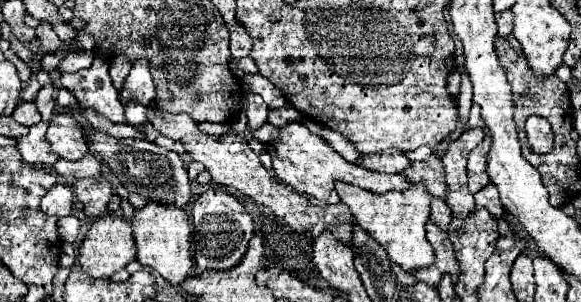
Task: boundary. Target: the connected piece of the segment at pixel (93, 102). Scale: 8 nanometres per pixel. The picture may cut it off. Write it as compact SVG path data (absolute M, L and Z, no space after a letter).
M96 60L88 70L62 74L62 86L78 98L82 108L94 108L114 124L126 124L124 106L118 98L116 88L112 86L108 68L108 60Z

